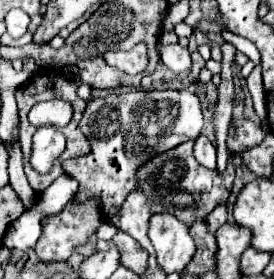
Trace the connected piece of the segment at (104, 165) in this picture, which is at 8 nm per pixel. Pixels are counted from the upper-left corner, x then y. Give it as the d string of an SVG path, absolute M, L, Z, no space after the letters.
M131 90L125 94L111 94L107 98L91 100L81 118L81 130L91 140L91 152L63 164L65 172L79 182L75 202L99 198L103 202L103 214L111 218L113 212L119 212L119 206L123 204L127 194L135 190L135 168L139 168L139 164L145 164L151 156L157 156L159 152L167 152L185 140L195 140L201 134L201 128L201 104L197 94L189 90Z

